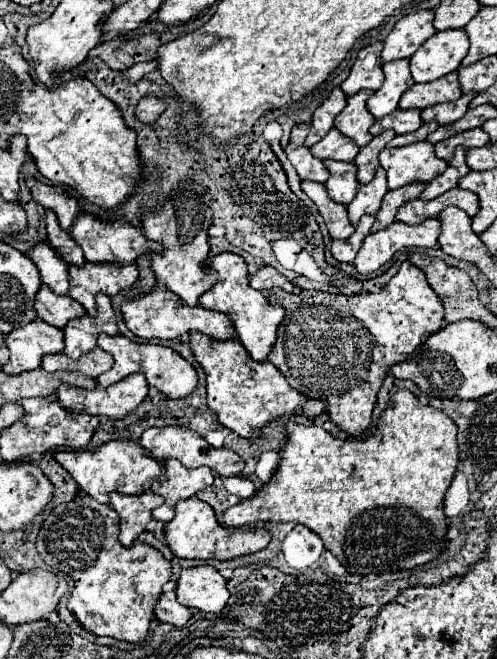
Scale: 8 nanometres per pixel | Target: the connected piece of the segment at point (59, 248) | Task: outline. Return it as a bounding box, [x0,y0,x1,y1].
[46,211,86,267]

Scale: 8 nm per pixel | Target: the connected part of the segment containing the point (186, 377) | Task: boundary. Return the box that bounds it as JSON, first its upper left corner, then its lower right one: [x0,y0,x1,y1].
[98,335,198,399]

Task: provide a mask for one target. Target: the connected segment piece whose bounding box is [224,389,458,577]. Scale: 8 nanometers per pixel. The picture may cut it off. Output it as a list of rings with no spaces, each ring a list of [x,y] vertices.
[[[408,389],[398,391],[390,399],[390,407],[382,415],[378,431],[366,439],[348,441],[332,437],[322,427],[288,423],[288,443],[280,451],[282,461],[272,481],[254,497],[244,499],[224,513],[228,527],[246,523],[300,523],[312,529],[324,541],[324,547],[356,575],[380,575],[392,569],[406,571],[424,565],[448,545],[448,517],[444,515],[444,495],[450,487],[458,465],[456,423],[442,411],[422,405]]]

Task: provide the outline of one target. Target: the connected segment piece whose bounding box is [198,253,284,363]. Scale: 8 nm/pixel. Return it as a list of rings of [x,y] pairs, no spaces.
[[[220,253],[208,259],[208,265],[218,273],[218,283],[200,295],[198,303],[204,309],[214,309],[220,313],[226,313],[230,317],[230,321],[236,327],[238,339],[240,343],[246,347],[246,351],[250,353],[250,357],[258,363],[268,361],[268,355],[276,343],[276,329],[284,319],[284,307],[276,307],[270,305],[268,299],[264,297],[264,293],[252,289],[248,285],[248,269],[246,269],[246,261],[236,255],[236,253]]]

